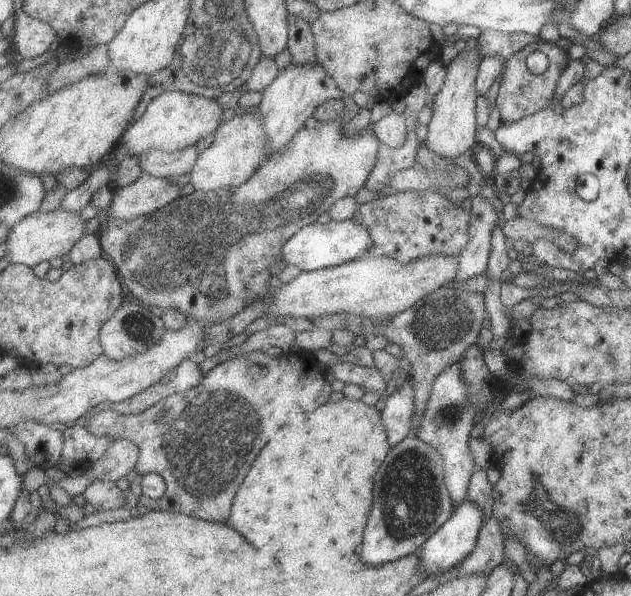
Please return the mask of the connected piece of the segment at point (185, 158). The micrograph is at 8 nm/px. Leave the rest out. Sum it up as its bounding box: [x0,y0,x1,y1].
[137,146,200,179]

